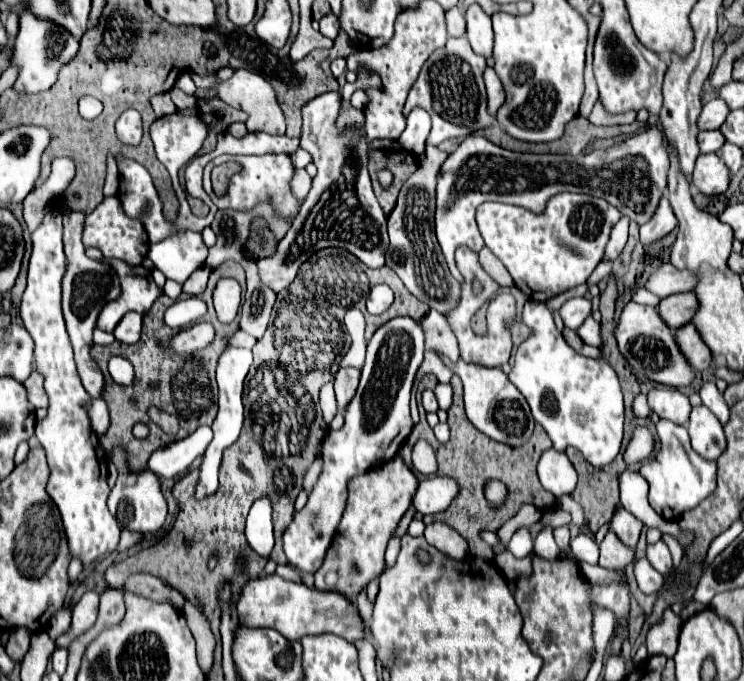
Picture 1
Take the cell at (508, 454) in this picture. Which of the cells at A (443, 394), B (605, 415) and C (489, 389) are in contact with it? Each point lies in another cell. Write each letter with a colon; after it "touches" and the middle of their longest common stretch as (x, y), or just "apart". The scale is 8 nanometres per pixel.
A: touches (451, 400)
B: touches (546, 432)
C: touches (487, 435)

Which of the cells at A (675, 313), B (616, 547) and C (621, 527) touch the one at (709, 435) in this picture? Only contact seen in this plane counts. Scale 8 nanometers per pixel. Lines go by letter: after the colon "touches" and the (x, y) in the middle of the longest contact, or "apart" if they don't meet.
A: apart
B: apart
C: apart

